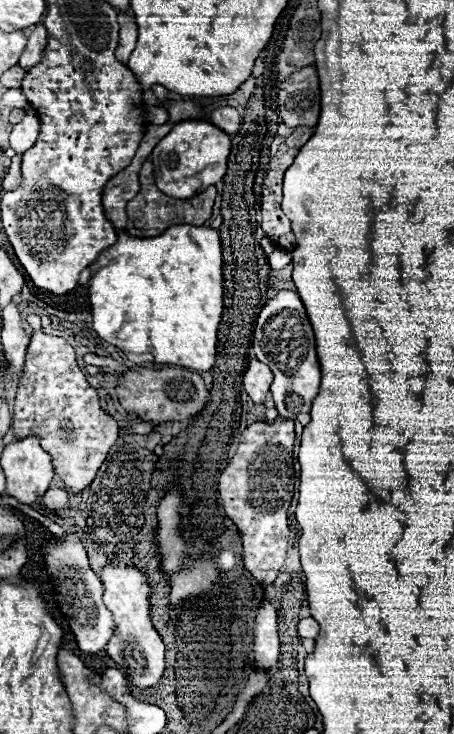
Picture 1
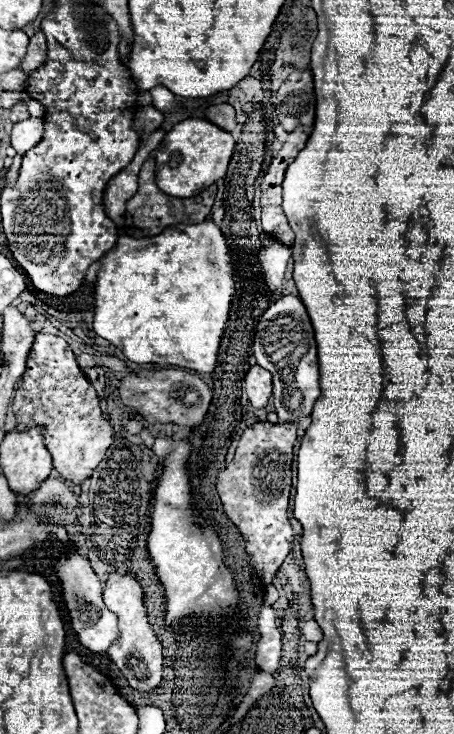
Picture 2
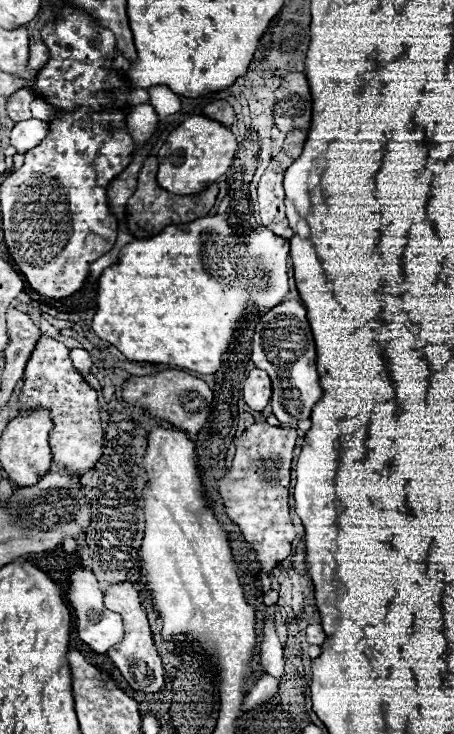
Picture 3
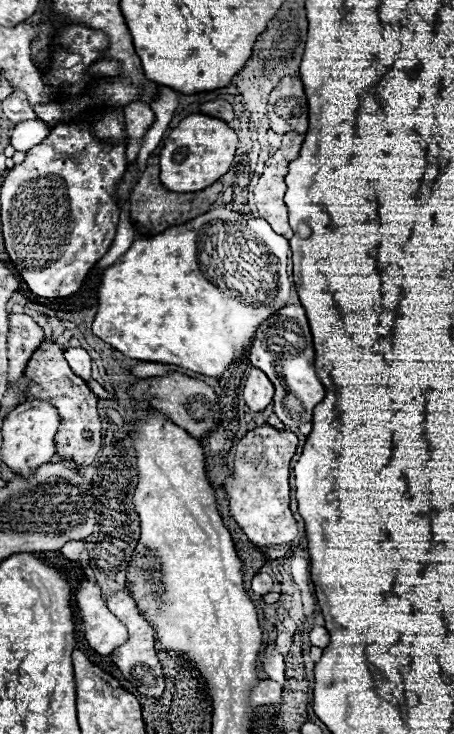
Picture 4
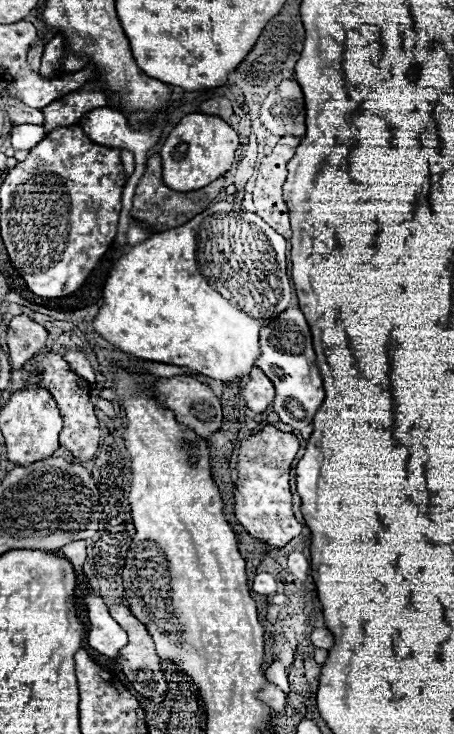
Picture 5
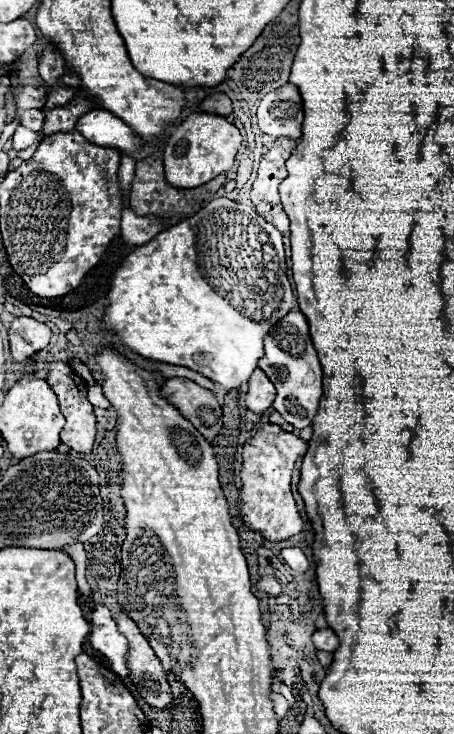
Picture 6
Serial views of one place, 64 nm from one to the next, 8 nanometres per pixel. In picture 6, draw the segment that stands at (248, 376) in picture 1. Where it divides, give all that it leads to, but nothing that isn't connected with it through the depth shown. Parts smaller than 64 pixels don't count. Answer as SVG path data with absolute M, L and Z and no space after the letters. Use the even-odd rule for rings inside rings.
M256 368L250 376L250 384L246 392L248 408L256 414L264 414L272 406L274 398L276 398L276 390L272 382L266 378L266 374L260 368Z

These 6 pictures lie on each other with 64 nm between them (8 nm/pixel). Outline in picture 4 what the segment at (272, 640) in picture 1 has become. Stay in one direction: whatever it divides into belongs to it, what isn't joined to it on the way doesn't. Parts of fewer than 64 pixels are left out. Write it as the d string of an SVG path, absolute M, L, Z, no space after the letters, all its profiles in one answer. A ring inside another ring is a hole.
M268 646L266 648L266 656L264 656L264 672L268 674L268 678L272 678L274 682L284 686L286 678L284 678L284 658L280 656L280 652L276 650L276 646Z

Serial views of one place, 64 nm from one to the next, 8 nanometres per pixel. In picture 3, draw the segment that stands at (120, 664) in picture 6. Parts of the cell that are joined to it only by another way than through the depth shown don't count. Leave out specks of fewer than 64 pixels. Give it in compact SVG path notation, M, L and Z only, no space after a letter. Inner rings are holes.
M82 566L72 568L70 572L70 586L68 586L68 600L74 608L76 614L76 626L78 626L78 634L80 640L86 642L94 652L98 654L106 654L114 644L118 644L124 638L124 624L122 618L114 612L110 612L108 608L104 608L102 604L102 590L98 586L98 580L94 578L92 572L88 572Z

